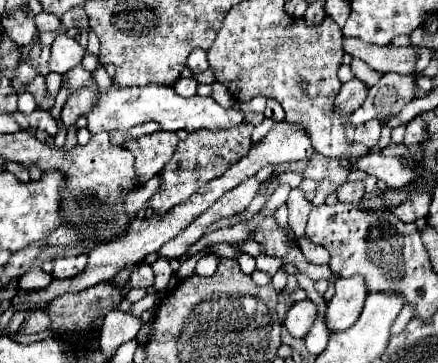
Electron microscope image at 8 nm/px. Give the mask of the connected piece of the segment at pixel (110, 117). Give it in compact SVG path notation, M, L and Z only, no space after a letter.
M148 84L148 86L132 86L132 88L116 88L112 86L108 92L100 92L100 100L96 102L94 110L88 114L88 130L92 134L98 132L108 132L114 128L128 130L136 124L142 122L158 122L162 130L226 130L240 126L244 122L244 112L236 108L222 108L214 98L210 96L192 96L192 98L182 98L174 92L170 86L160 86L160 84Z

